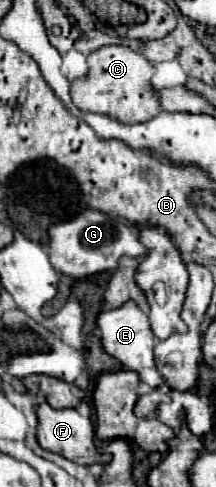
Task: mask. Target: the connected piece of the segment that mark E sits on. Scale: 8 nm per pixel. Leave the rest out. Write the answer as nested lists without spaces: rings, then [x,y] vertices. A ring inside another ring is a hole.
[[[126,302],[120,308],[100,312],[98,316],[98,328],[102,332],[102,344],[108,354],[118,358],[128,370],[134,370],[140,374],[140,380],[146,382],[152,388],[158,388],[164,384],[164,378],[156,370],[154,362],[154,334],[148,322],[148,316],[136,306],[136,302]]]

